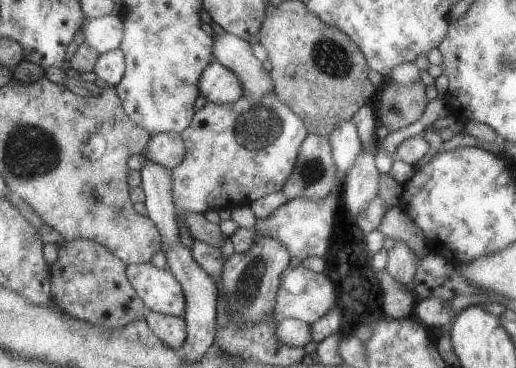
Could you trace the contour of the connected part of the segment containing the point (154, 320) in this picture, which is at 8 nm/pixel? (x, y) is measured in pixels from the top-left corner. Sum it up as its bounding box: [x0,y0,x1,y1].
[145,311,187,349]

